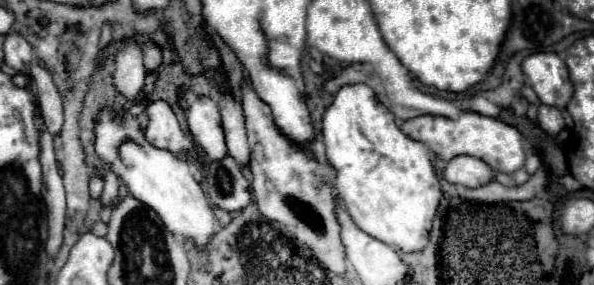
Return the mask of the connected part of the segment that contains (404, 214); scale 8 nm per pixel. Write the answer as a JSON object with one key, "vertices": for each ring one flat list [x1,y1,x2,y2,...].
{"vertices":[[346,85,334,97,334,103,324,113,322,125,326,159,338,171,336,175,336,191,352,221,370,237,402,251,414,253,426,247,430,241,430,227,436,215,436,209,442,199,440,177,434,171,430,151,424,143,406,137,398,125,396,117,386,111,384,105,376,99,374,91,366,85]]}

